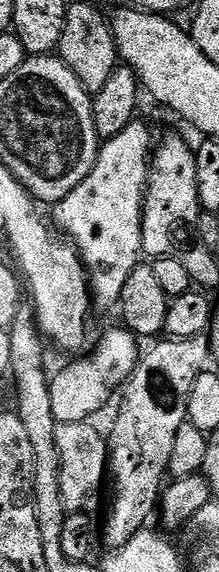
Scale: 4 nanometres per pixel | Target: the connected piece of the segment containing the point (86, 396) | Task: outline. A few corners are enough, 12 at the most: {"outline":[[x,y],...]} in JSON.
{"outline":[[108,330],[50,382],[57,423],[86,422],[131,378],[142,350]]}

